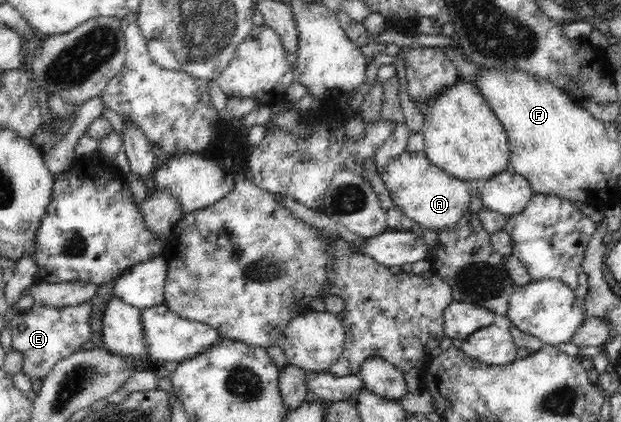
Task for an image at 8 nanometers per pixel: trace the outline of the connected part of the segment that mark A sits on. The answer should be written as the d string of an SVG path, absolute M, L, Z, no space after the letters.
M424 152L402 153L388 163L380 177L389 191L393 205L414 223L419 223L423 229L436 233L454 229L462 215L469 210L471 183L452 177L432 165Z

